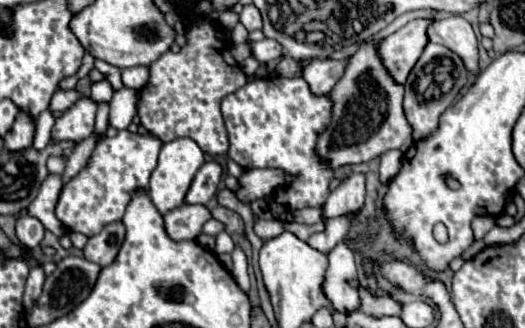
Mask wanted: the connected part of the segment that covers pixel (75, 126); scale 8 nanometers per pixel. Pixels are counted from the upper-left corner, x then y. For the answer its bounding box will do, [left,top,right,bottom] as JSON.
[51,98,97,144]

